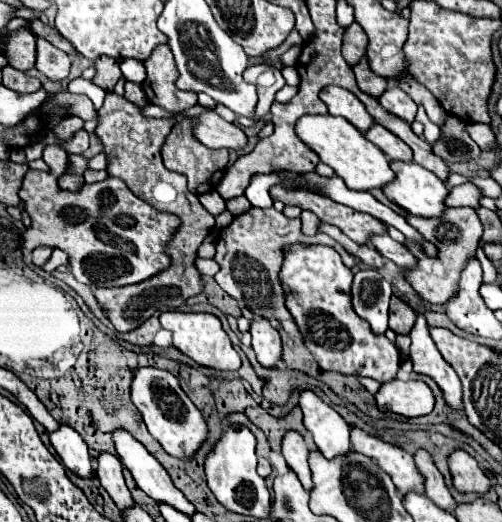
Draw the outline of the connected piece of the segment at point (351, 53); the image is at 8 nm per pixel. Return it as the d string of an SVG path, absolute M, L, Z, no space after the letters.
M353 22L344 33L342 55L350 66L356 65L366 52L368 38L357 22Z

